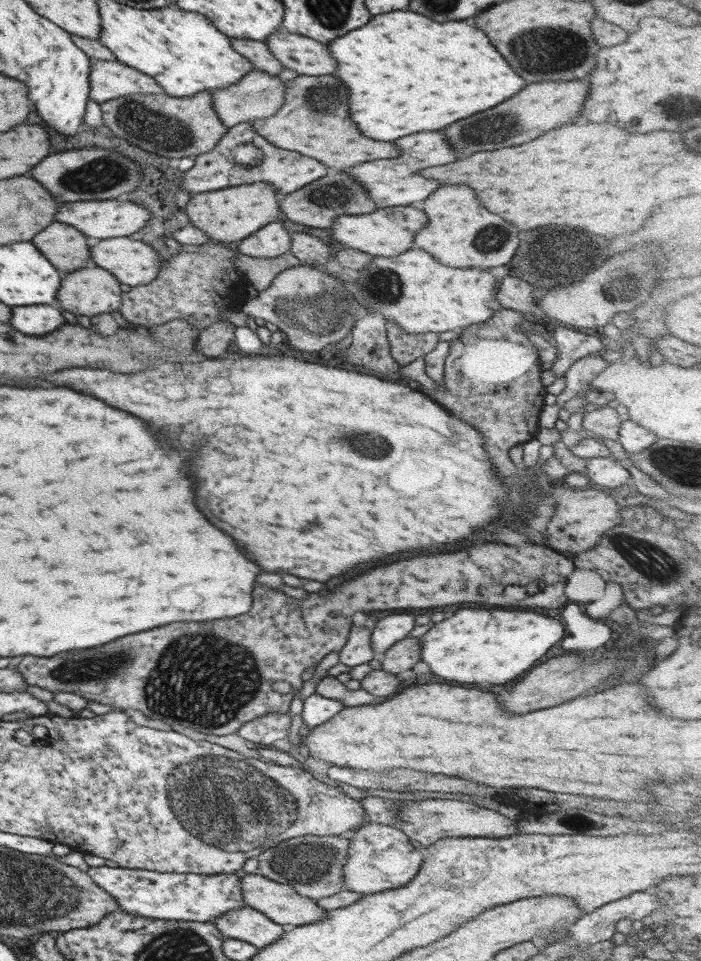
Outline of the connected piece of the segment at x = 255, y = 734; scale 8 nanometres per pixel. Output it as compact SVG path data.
M269 712L245 722L238 728L236 734L247 742L270 747L275 740L283 740L287 737L289 722L290 715L287 712L283 714Z

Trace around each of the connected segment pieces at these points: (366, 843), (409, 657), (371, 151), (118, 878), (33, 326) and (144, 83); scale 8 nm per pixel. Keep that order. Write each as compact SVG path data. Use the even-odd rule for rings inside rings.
M365 823L353 830L343 862L343 888L362 895L393 890L411 882L422 862L422 850L417 850L399 828L379 823Z
M403 637L379 657L381 670L396 675L398 672L413 668L413 664L420 661L419 648L421 648L421 638Z
M297 76L285 82L283 104L271 117L253 119L251 128L283 150L291 150L321 162L331 171L346 172L347 168L359 163L395 158L399 152L389 142L375 142L357 132L347 120L345 88L329 76ZM337 110L337 112L335 112Z
M106 865L88 867L86 873L117 901L121 911L143 918L212 923L225 912L246 907L239 877L234 873L179 874Z
M13 306L9 322L27 336L43 336L65 324L59 310L51 306Z
M97 60L89 67L89 100L102 102L137 93L163 92L153 78L115 60Z

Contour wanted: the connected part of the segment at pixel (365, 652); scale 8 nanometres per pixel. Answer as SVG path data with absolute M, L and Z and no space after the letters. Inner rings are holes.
M352 625L346 636L346 642L339 649L339 664L345 664L352 668L375 658L375 652L371 650L369 635L371 635L371 628Z

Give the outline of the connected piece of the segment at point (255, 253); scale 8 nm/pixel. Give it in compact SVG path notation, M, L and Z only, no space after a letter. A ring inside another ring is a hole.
M273 221L240 240L236 252L249 258L275 258L288 253L290 246L291 234Z

